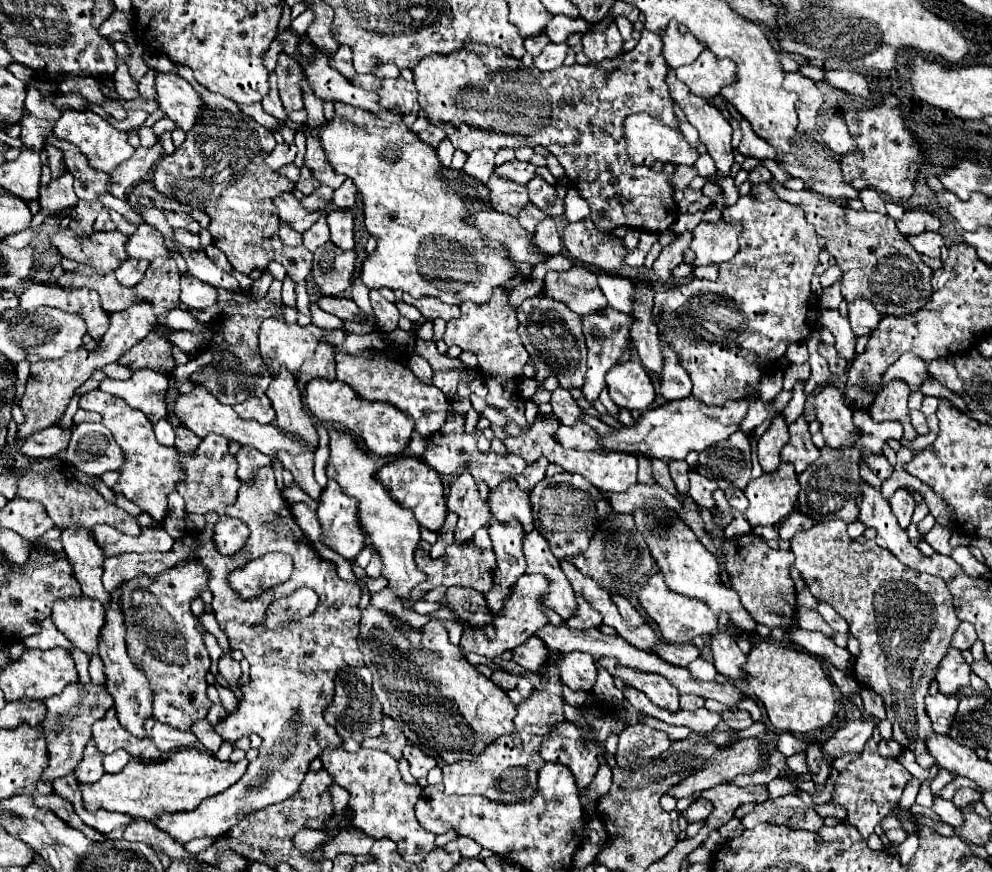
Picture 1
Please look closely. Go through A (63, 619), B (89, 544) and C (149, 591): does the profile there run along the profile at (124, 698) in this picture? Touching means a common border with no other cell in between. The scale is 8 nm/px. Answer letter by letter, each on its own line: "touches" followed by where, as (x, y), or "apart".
A: touches (102, 629)
B: touches (111, 599)
C: touches (130, 655)

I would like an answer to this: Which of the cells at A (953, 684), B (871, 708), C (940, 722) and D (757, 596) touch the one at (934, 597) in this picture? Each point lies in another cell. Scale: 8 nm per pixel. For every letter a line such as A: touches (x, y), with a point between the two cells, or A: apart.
A: touches (940, 661)
B: touches (879, 695)
C: touches (927, 714)
D: touches (793, 555)

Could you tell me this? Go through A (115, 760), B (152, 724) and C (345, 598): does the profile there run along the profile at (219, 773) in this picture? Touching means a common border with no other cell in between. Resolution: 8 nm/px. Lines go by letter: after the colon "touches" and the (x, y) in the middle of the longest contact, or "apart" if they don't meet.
A: touches (120, 769)
B: touches (181, 748)
C: touches (204, 799)

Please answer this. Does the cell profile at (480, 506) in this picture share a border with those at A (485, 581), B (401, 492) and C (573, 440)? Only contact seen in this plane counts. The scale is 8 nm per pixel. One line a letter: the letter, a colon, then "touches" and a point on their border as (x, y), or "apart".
A: touches (473, 536)
B: touches (445, 502)
C: apart

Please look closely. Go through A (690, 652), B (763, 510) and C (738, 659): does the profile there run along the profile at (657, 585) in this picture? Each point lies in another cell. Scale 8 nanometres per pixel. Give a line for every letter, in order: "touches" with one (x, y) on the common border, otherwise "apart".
A: touches (676, 642)
B: apart
C: touches (718, 625)

